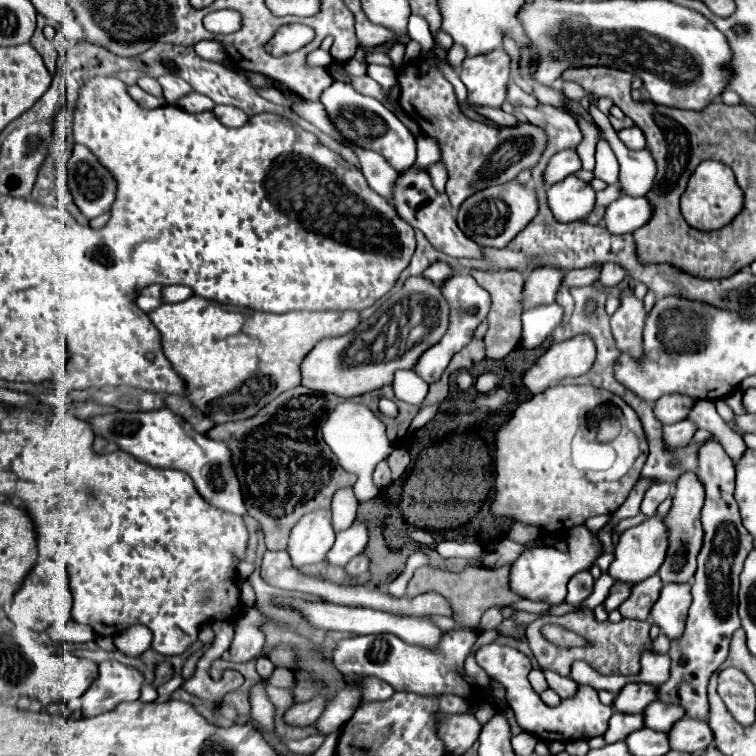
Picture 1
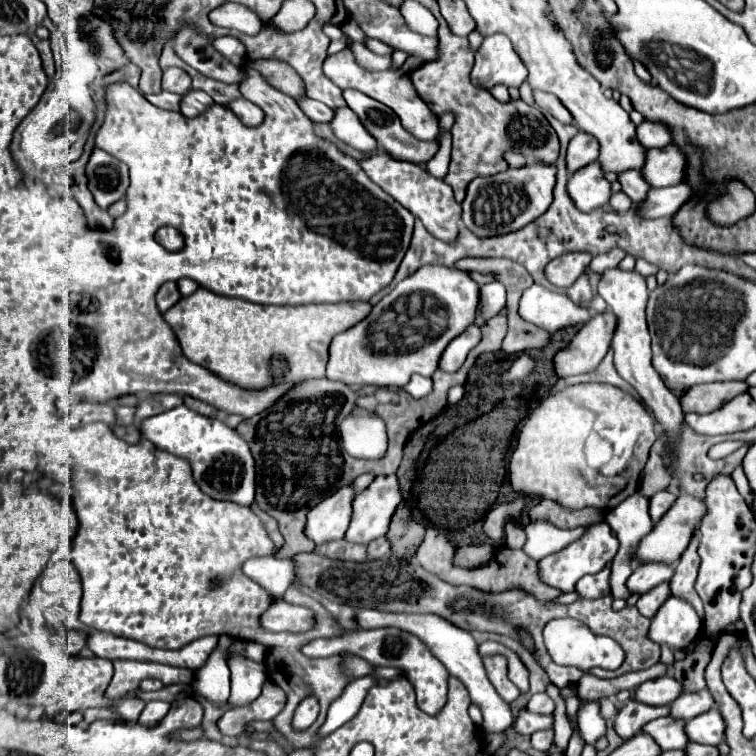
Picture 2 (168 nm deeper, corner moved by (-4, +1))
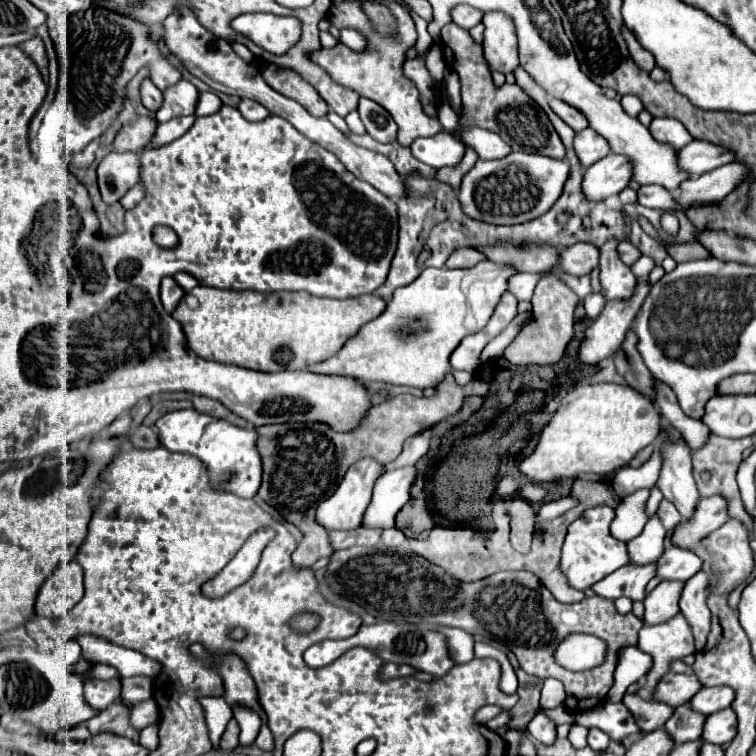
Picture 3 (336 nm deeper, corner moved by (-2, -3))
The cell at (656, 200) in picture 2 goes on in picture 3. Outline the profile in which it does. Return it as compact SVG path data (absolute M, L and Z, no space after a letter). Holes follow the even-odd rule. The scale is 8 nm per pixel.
M732 162L726 166L720 166L712 170L710 174L702 174L698 178L684 180L680 188L676 190L676 202L680 206L690 206L690 204L710 204L710 202L720 202L728 192L734 190L738 182L742 182L746 176L746 166Z

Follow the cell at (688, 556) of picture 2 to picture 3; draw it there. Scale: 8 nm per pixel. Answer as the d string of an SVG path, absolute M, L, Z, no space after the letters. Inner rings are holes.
M698 570L692 578L684 582L684 590L680 596L680 612L688 620L694 640L696 640L696 650L702 650L706 646L708 634L712 630L712 612L706 606L706 584L708 576L704 570Z

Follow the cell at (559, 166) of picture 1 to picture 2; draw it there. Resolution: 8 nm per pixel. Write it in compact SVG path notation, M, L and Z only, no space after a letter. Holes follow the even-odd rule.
M578 132L568 144L568 154L566 154L568 172L574 174L582 166L598 160L598 154L600 154L600 144L596 142L596 138L592 138L592 134Z

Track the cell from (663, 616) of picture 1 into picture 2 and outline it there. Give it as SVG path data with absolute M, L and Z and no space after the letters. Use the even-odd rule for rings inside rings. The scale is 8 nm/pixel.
M670 596L666 604L652 618L648 638L656 644L672 648L686 648L692 644L702 630L702 620L696 610L676 596Z

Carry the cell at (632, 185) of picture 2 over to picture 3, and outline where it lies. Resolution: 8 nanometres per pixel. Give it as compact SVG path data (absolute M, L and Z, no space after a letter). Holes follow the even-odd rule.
M646 184L638 188L638 204L648 208L660 208L660 210L674 210L678 208L676 198L658 184Z

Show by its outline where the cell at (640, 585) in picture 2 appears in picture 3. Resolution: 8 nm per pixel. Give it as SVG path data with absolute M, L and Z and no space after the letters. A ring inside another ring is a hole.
M668 548L656 562L656 578L684 582L702 568L702 560L694 552L682 548Z

